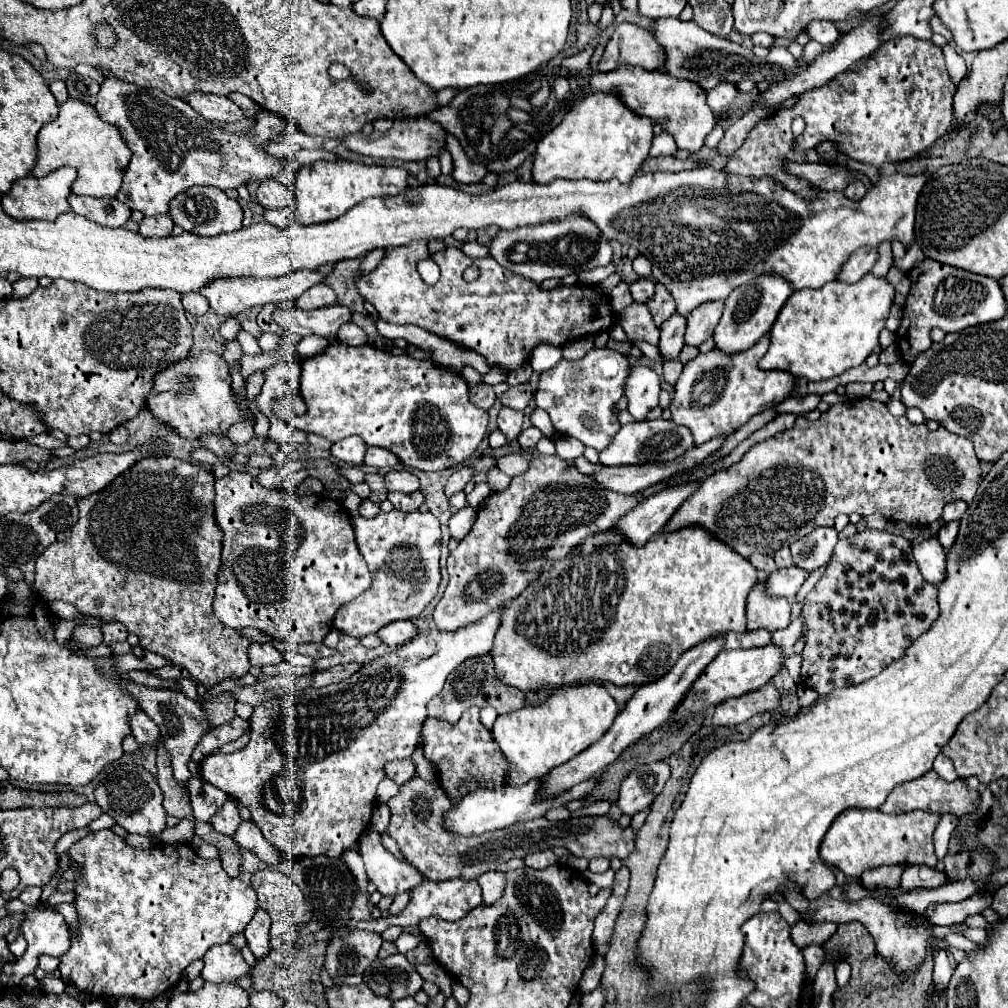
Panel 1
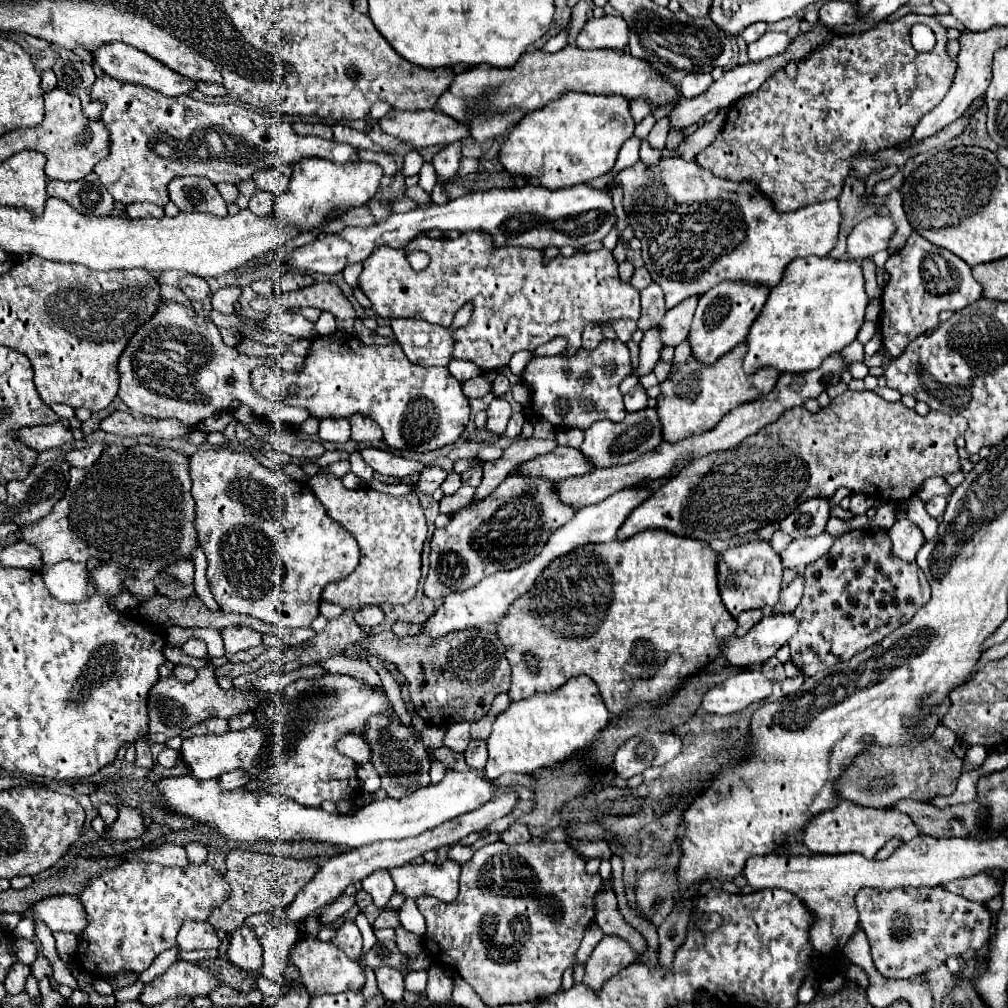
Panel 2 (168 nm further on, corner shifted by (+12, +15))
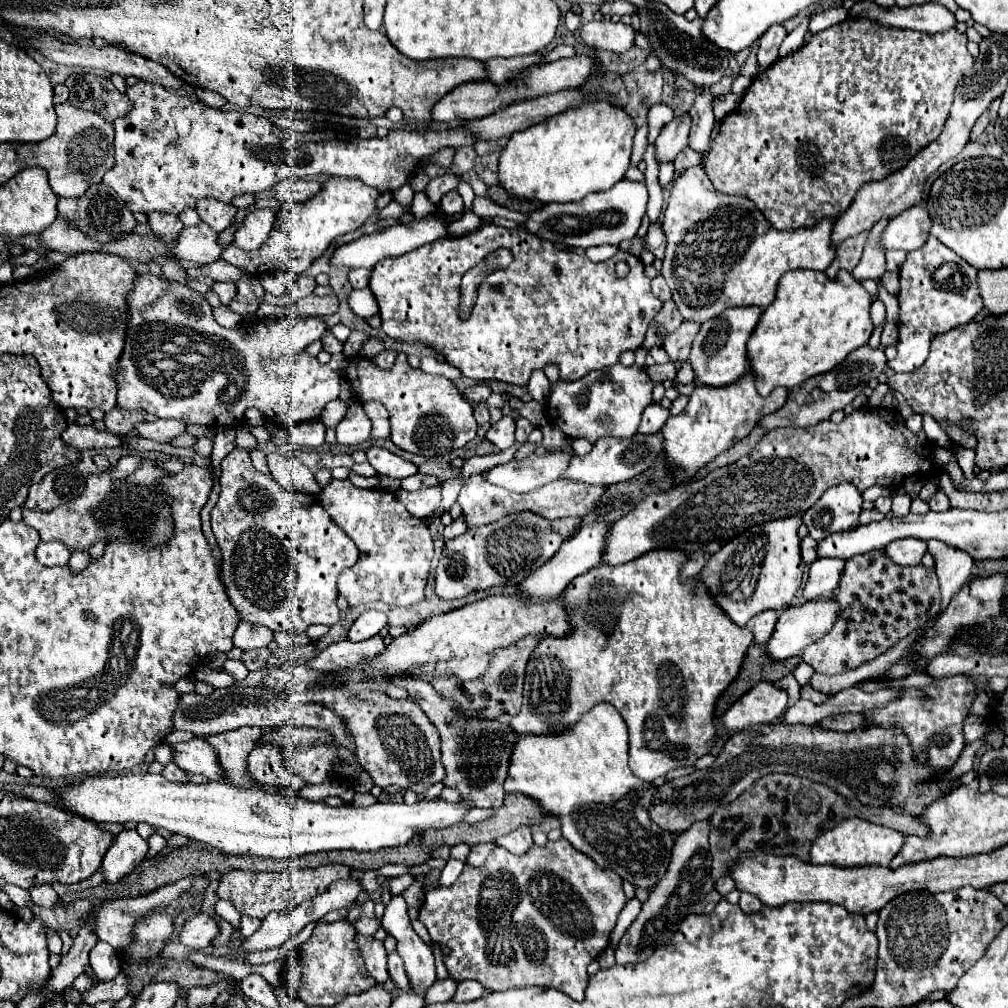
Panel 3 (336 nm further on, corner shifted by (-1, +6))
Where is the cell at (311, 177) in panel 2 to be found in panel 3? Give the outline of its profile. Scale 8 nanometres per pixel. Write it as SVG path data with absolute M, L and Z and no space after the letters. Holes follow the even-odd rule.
M329 177L323 183L319 195L305 203L283 203L277 211L275 225L269 233L269 239L257 251L243 251L235 245L229 245L223 253L223 259L245 273L269 273L269 271L295 271L305 273L309 265L325 253L325 249L341 235L359 229L367 217L375 211L375 201L379 197L377 189L363 185L357 179Z

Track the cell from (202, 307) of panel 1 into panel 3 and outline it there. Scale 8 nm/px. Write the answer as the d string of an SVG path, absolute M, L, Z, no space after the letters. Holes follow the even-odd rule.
M227 281L227 283L213 283L213 289L215 289L215 293L219 295L221 303L225 303L225 305L227 305L227 303L235 297L235 293L237 293L235 283L231 283L231 281Z

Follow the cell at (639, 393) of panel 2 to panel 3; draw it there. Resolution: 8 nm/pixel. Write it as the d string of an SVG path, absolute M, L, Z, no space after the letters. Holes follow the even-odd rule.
M651 403L643 411L643 419L641 419L641 425L639 425L639 431L637 433L643 433L643 435L659 433L667 419L669 419L669 409L661 407L659 403Z

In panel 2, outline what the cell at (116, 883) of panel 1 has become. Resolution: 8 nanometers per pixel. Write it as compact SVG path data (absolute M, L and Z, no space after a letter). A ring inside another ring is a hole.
M122 862L94 876L78 900L86 912L86 928L78 934L76 964L94 976L144 972L158 954L178 946L178 928L186 920L208 922L210 912L226 902L230 884L210 862L188 862L184 868L166 868L152 862Z

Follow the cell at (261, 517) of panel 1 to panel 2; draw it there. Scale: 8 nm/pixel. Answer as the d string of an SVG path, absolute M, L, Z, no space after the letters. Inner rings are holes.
M200 450L200 452L190 456L190 478L192 478L192 496L194 496L194 502L196 502L196 532L198 532L200 546L206 554L206 560L208 560L206 578L208 578L208 586L210 586L218 606L224 612L250 614L254 618L260 618L264 622L272 622L272 624L284 626L284 628L308 628L312 624L312 620L318 616L322 590L328 584L332 584L336 580L342 580L344 576L350 576L350 572L354 572L354 568L360 562L360 548L358 548L354 536L346 536L344 528L336 520L330 518L330 514L322 506L322 502L314 496L314 492L310 490L308 484L294 482L288 476L284 476L282 472L272 472L272 470L264 468L250 452Z

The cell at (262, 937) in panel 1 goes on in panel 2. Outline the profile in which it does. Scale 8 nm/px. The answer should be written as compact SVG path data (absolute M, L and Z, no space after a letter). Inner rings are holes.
M242 924L234 934L230 934L228 960L246 972L258 976L262 968L262 944L254 932L254 928Z

